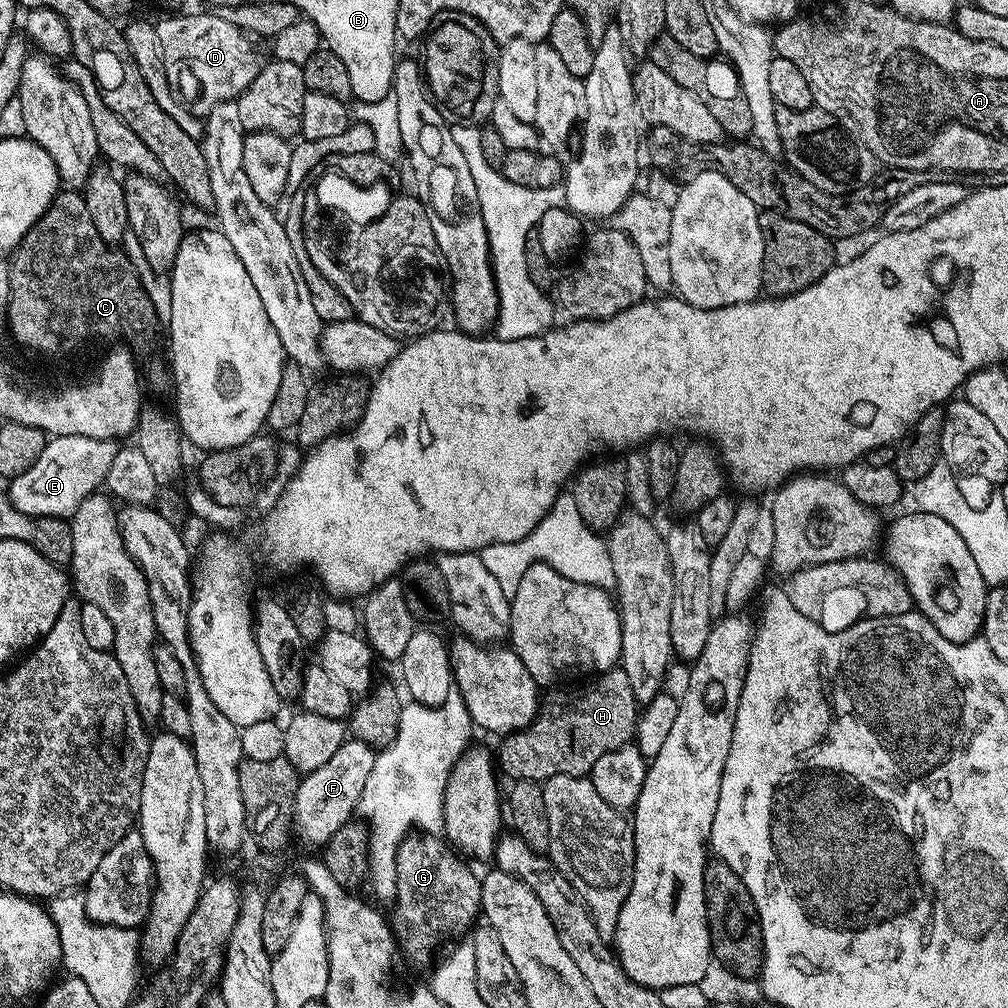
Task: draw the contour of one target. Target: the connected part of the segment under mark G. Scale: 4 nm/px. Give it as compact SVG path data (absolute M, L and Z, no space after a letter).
M428 834L420 838L424 840L412 839L405 839L396 849L396 894L394 897L396 913L390 916L390 927L402 956L405 956L412 964L429 963L428 965L431 965L433 963L432 955L435 954L436 947L447 936L456 936L459 932L464 931L467 933L473 927L477 917L481 915L481 877L475 876L467 868L466 865L468 864L439 835Z

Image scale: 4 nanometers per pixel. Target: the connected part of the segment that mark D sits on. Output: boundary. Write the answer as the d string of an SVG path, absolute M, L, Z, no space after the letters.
M196 12L193 16L172 16L156 24L156 38L169 61L181 60L192 71L208 102L235 100L241 96L266 63L266 56L256 45L259 43L219 14Z

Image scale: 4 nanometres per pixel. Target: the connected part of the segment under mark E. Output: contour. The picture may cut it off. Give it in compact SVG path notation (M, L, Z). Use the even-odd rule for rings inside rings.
M52 436L47 441L42 450L42 454L20 476L11 477L6 496L12 501L13 507L22 514L33 518L41 516L59 516L61 518L71 517L73 512L78 510L78 506L87 496L93 495L96 488L105 483L110 470L110 462L114 462L118 444L115 440L99 440L98 438L82 438L81 436Z

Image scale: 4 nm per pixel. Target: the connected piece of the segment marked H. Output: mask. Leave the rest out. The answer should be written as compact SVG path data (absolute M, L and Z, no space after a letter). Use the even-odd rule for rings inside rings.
M617 666L599 673L593 680L596 680L593 684L572 688L569 692L545 691L532 724L499 741L498 768L508 775L509 781L543 782L555 776L587 777L602 754L633 743L638 703L626 674Z

